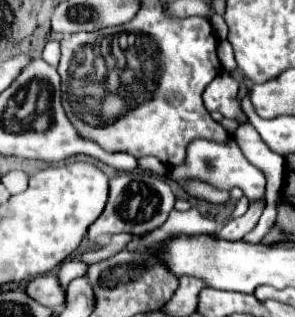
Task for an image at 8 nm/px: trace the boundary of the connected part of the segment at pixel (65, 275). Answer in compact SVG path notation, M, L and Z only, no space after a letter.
M71 259L71 261L65 261L65 263L59 267L57 277L59 277L61 285L65 285L65 287L67 287L67 285L69 285L69 281L71 281L73 277L85 275L85 271L87 271L87 263L77 261L77 259Z

